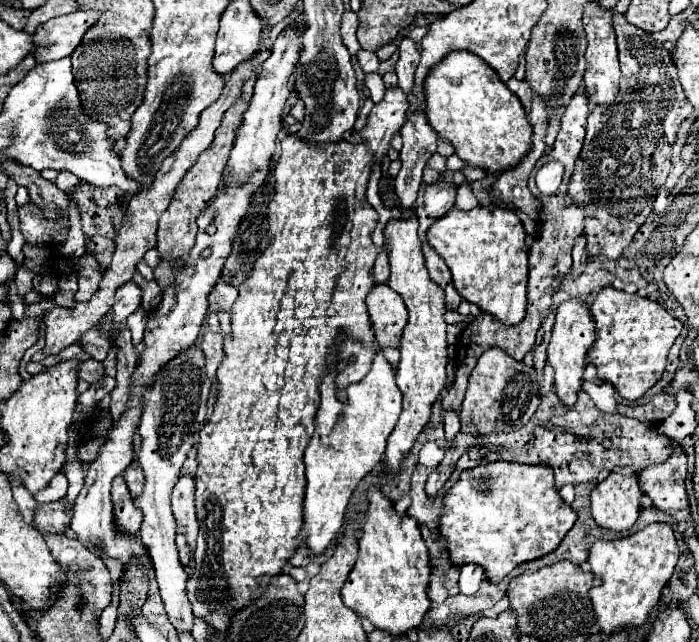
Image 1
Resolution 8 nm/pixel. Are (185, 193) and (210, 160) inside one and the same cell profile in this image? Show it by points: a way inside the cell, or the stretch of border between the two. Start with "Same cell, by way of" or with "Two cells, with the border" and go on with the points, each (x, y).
Same cell, by way of (200, 177)

